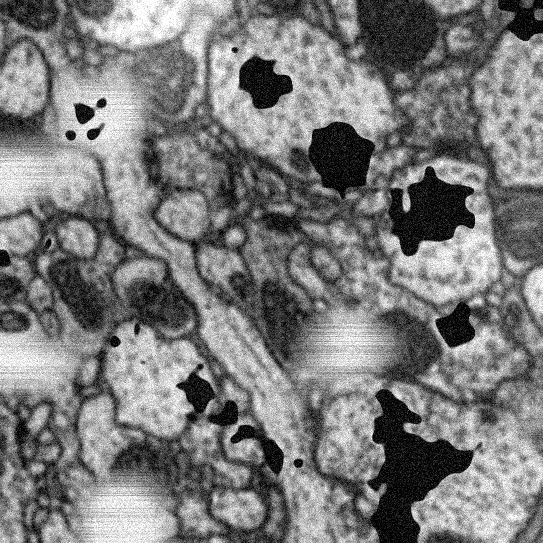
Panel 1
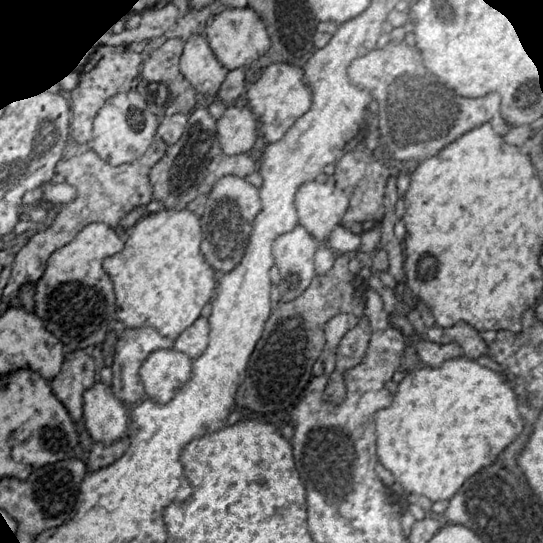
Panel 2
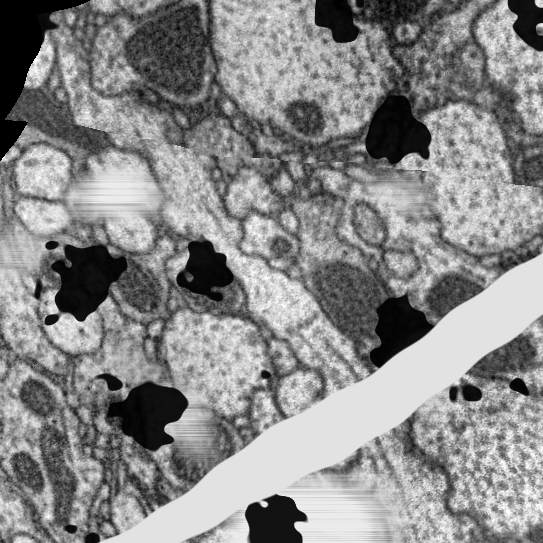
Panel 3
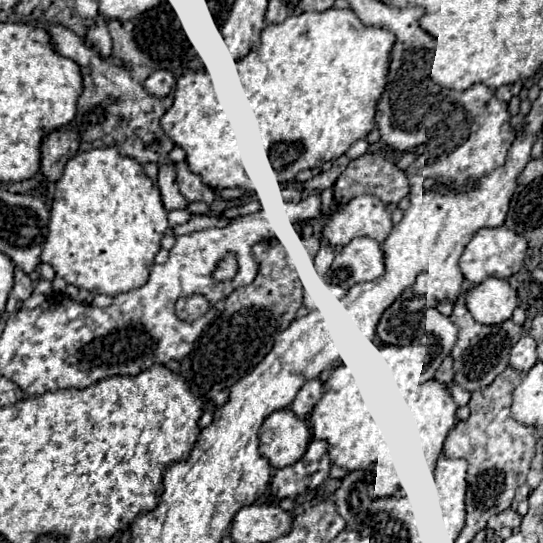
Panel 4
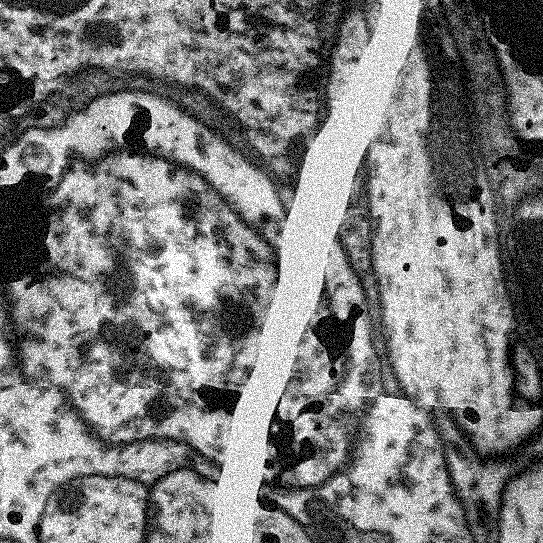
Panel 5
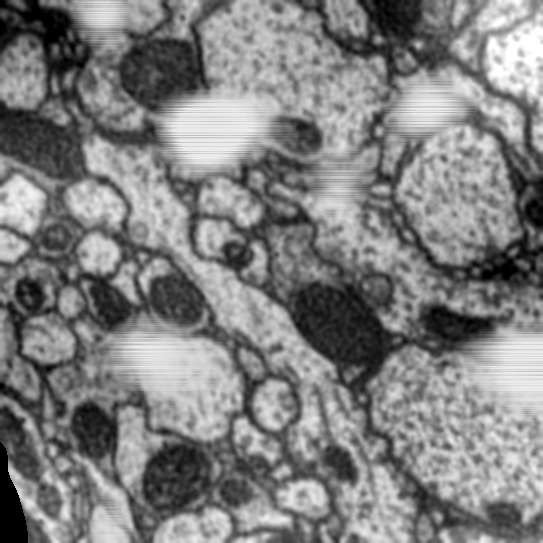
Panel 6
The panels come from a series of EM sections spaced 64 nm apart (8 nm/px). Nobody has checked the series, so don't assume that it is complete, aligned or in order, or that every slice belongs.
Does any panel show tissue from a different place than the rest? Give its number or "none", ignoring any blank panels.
5

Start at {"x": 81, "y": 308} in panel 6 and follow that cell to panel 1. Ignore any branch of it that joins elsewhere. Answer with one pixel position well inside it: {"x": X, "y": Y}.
{"x": 40, "y": 296}

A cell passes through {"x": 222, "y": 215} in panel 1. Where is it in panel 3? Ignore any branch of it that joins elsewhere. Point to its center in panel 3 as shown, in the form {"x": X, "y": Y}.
{"x": 282, "y": 183}

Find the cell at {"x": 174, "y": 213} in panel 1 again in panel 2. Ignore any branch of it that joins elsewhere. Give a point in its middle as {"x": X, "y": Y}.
{"x": 319, "y": 208}

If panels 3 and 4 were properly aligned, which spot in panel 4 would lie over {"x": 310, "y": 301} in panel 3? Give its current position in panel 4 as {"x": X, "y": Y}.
{"x": 285, "y": 343}

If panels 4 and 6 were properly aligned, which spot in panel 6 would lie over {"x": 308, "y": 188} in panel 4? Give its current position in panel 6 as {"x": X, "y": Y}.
{"x": 272, "y": 169}

